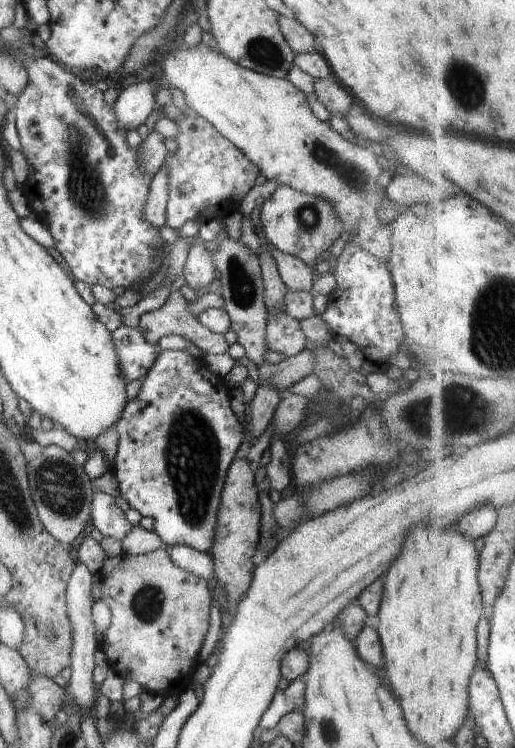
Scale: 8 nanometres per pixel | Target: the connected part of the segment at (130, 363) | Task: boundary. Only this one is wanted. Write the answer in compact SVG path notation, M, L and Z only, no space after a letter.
M125 324L112 331L112 338L124 382L142 381L160 354L159 346L148 342L138 328L130 328Z

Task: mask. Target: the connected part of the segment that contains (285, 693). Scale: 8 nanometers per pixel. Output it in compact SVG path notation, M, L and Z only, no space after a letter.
M306 676L293 680L285 690L277 690L272 697L270 708L260 719L260 728L272 730L278 721L289 712L304 710L304 691L306 690Z

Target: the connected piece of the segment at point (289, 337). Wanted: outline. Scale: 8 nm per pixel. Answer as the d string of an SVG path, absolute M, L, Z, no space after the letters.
M269 314L266 323L266 346L272 352L292 357L306 349L307 338L300 322L288 314Z

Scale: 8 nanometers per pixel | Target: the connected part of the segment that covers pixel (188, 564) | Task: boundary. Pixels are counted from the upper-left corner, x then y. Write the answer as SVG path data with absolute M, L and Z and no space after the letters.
M170 544L171 548L168 547L166 545L164 548L168 552L170 560L178 568L182 568L198 578L204 578L213 588L216 583L216 570L214 570L214 558L210 556L209 552L200 552L200 550L186 544Z

